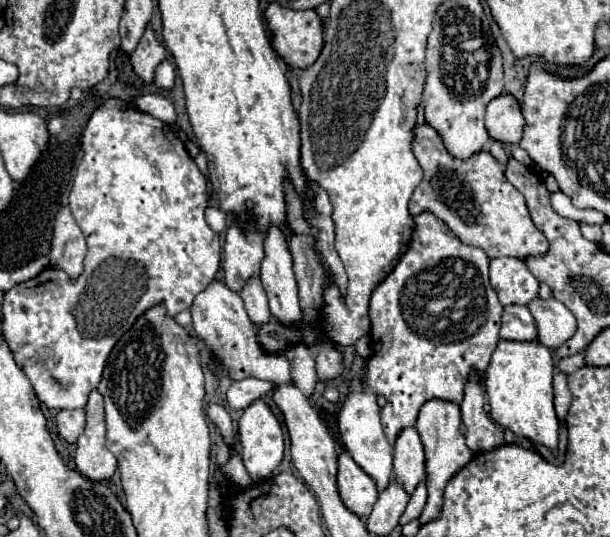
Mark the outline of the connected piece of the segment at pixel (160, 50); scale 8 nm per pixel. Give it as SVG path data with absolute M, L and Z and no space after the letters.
M149 24L145 28L145 34L141 36L137 48L131 52L129 60L131 60L131 66L135 70L135 74L145 80L145 82L151 82L153 80L153 70L155 66L165 60L167 56L167 50L161 46L161 42L155 38L155 32L153 32L153 26Z

